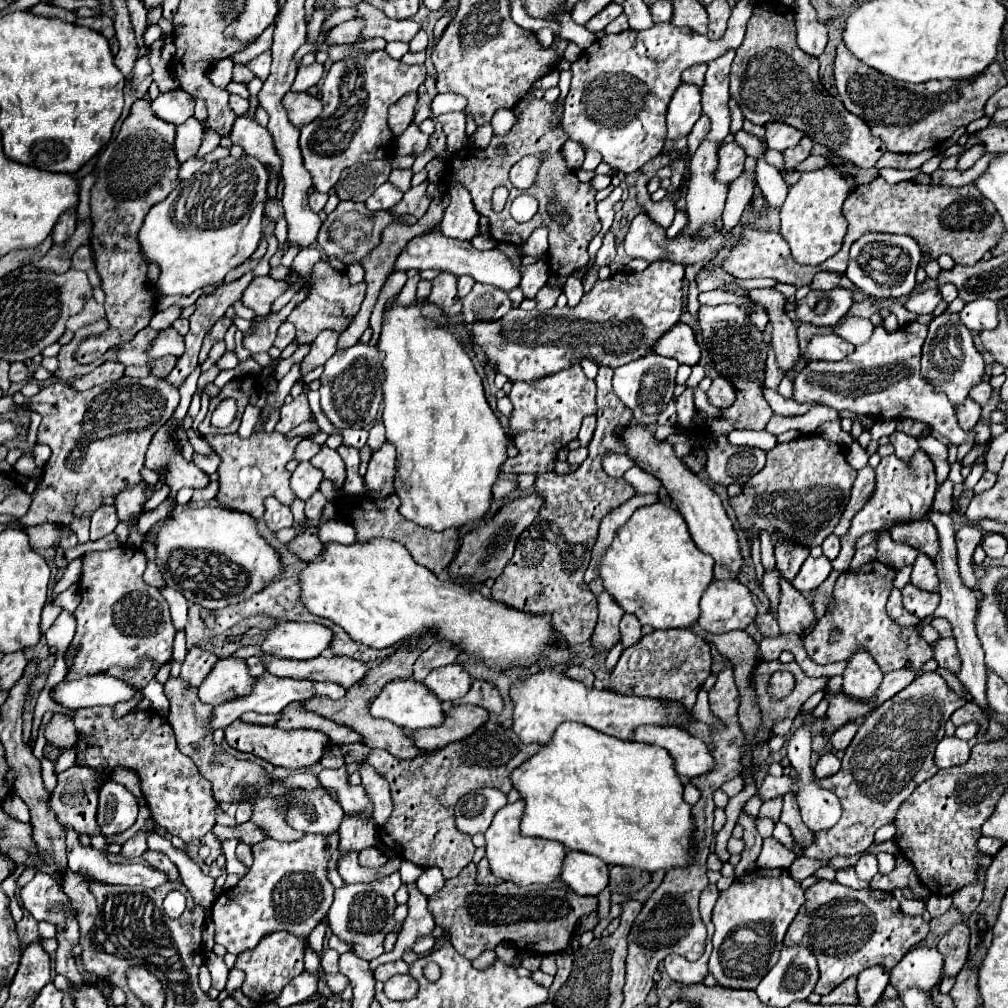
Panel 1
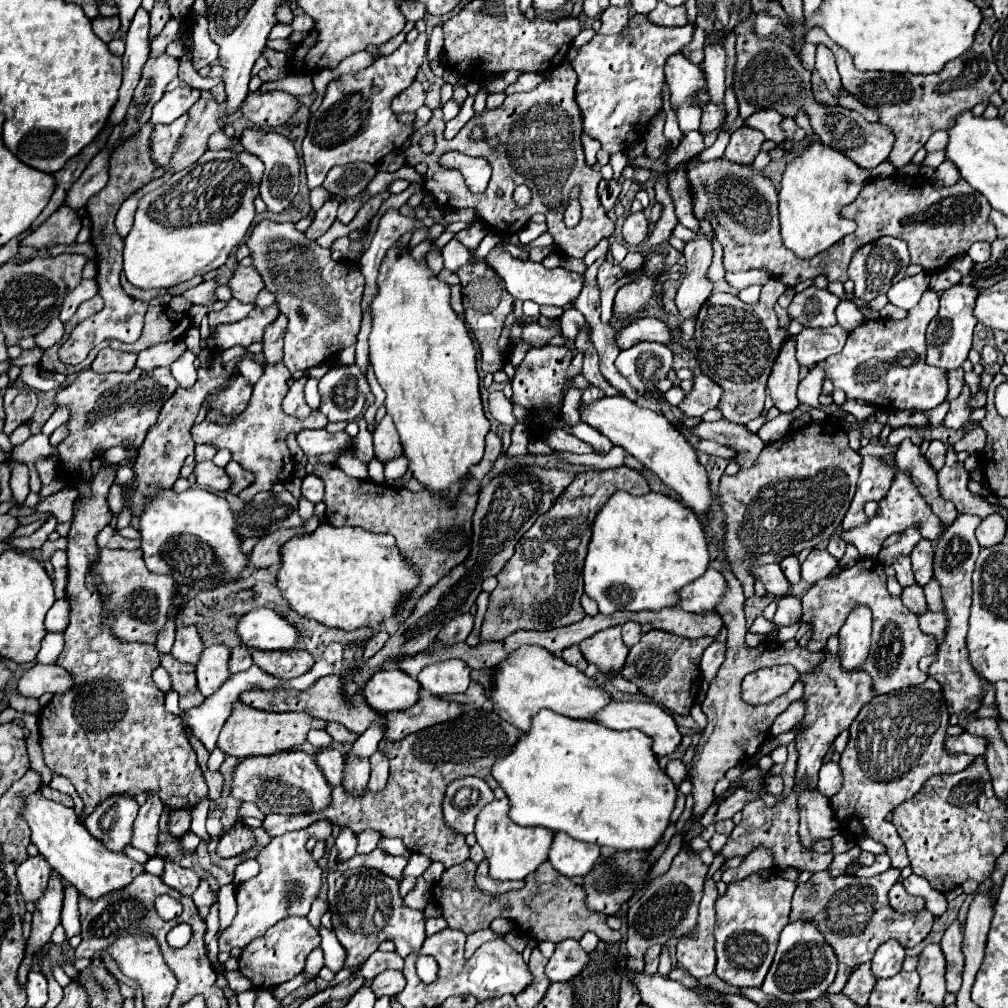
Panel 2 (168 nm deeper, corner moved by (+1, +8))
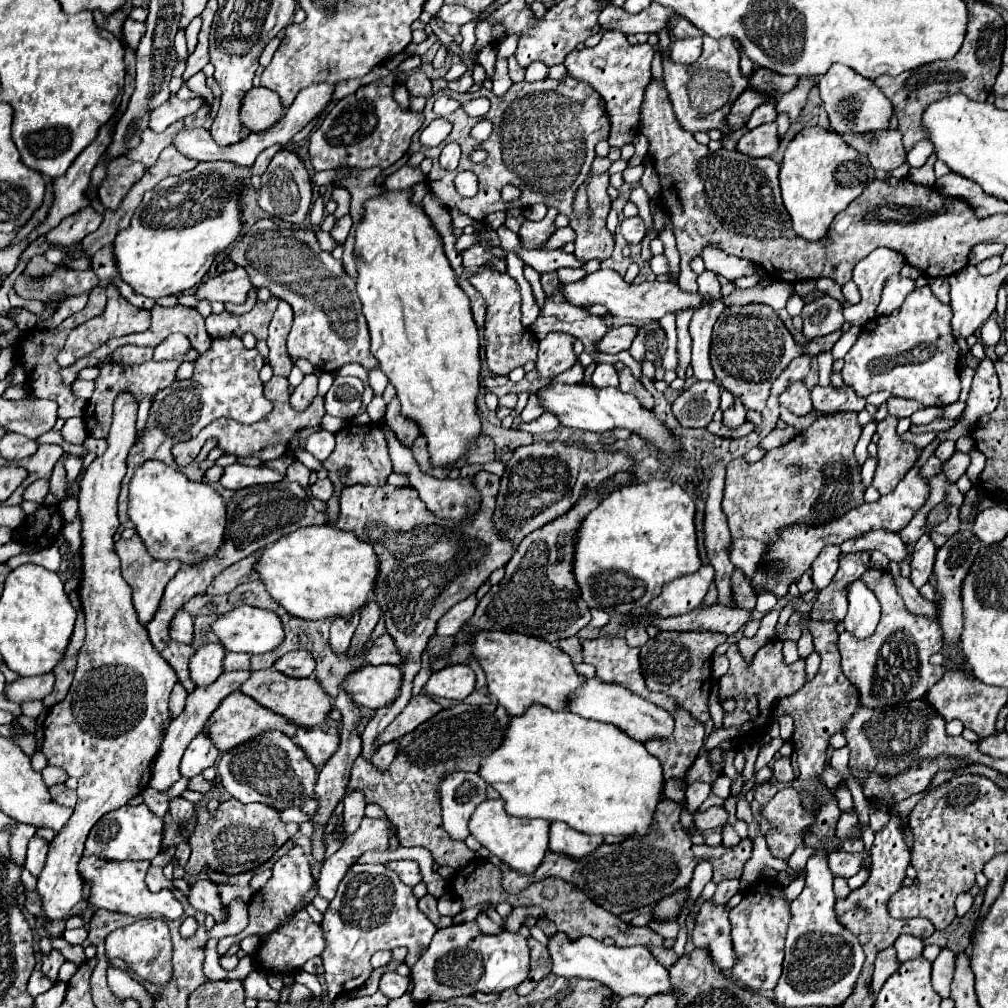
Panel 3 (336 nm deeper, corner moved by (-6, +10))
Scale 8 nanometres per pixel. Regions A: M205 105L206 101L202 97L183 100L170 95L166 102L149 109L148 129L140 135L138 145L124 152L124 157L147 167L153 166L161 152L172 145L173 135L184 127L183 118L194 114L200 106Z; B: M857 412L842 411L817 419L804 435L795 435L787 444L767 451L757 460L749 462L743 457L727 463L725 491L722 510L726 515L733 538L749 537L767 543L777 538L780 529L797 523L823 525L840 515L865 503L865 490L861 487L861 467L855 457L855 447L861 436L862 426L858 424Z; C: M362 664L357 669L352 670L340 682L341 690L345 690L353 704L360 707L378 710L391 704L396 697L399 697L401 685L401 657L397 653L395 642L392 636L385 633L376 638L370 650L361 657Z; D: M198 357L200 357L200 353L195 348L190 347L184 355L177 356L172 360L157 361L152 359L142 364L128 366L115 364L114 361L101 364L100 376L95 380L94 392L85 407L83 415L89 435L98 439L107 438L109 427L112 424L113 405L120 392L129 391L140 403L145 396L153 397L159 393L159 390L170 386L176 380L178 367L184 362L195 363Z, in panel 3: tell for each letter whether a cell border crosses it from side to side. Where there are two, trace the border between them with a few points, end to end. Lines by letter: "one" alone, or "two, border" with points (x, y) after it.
A: two, border (182, 120), (175, 121), (159, 132), (148, 129)
B: one
C: two, border (363, 663), (390, 663), (398, 666)
D: one

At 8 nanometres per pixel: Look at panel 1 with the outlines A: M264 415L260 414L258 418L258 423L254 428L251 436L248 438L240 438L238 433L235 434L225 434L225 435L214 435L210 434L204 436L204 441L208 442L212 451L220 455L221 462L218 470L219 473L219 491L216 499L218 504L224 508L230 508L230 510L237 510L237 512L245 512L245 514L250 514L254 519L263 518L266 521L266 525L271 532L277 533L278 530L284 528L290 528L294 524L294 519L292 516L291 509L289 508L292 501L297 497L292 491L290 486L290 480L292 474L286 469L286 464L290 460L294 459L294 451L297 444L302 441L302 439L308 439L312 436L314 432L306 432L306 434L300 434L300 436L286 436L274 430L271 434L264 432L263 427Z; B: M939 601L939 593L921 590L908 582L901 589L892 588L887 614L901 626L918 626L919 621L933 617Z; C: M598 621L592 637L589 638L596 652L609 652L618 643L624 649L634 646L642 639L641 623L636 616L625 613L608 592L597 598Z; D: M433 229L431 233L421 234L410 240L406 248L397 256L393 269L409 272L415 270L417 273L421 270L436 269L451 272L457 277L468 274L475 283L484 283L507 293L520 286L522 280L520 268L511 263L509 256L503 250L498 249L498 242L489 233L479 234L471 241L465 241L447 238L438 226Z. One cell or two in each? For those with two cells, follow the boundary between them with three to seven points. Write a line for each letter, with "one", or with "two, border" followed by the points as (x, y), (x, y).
A: two, border (288, 507), (276, 497), (269, 496), (263, 502), (263, 517)
B: two, border (900, 589), (903, 606), (919, 620)
C: two, border (624, 612), (618, 624), (621, 642)
D: two, border (470, 241), (469, 243), (474, 248), (482, 251), (496, 247)

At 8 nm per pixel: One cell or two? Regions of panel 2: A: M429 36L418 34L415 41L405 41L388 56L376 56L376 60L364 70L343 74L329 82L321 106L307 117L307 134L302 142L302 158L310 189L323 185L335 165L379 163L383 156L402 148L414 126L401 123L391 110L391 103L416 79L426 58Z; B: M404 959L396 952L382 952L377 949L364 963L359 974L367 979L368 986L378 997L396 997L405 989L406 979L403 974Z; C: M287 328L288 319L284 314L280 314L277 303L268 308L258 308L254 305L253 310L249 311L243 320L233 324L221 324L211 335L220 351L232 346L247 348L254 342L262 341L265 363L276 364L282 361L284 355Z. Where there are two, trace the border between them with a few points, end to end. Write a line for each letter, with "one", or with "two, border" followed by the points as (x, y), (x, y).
A: one
B: two, border (402, 971), (392, 968), (384, 969), (368, 982)
C: two, border (280, 315), (264, 330), (262, 341)

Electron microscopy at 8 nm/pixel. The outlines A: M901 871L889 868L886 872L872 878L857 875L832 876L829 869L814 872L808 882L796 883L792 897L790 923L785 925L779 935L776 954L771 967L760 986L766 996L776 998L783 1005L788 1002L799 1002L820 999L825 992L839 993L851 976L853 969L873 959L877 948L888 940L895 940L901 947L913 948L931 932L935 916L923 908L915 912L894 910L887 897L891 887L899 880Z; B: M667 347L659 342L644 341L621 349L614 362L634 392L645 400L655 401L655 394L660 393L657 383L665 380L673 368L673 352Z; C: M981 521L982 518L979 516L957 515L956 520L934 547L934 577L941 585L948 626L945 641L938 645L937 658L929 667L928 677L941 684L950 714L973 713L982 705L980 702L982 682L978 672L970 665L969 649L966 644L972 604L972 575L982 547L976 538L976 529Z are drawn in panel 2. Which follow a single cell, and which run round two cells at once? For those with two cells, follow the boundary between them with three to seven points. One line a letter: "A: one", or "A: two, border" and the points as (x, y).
A: two, border (790, 923), (796, 920), (809, 921), (832, 950), (837, 966), (826, 991)
B: one
C: one

